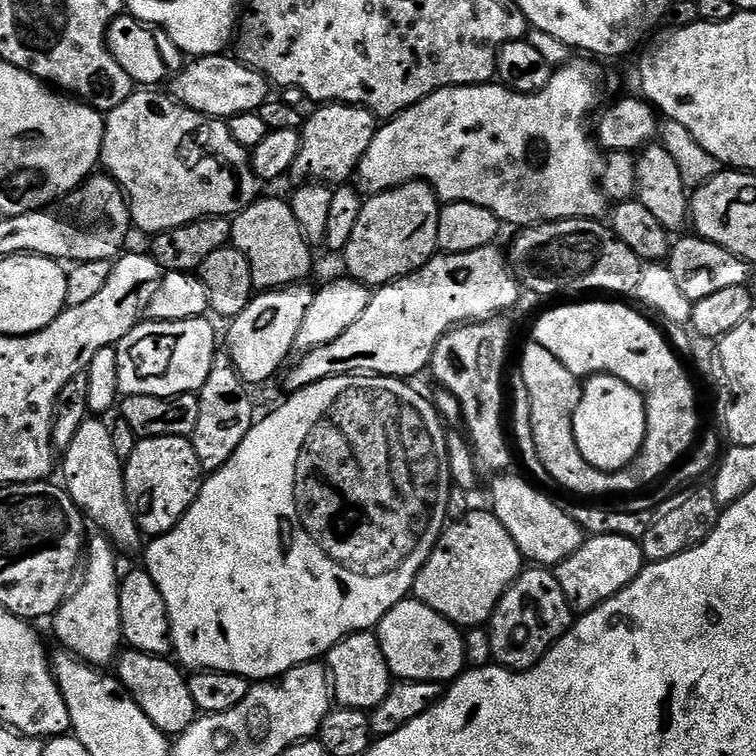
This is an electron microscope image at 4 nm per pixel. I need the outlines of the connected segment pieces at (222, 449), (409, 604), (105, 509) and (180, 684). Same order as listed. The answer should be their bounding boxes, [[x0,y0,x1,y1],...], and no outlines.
[[190,355,254,473],[378,598,465,682],[62,418,142,553],[114,650,198,736]]

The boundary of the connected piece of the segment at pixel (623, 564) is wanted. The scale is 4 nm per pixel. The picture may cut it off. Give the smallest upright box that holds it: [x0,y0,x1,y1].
[554,534,646,614]

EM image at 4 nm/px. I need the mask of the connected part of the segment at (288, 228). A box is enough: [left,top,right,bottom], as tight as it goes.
[231,198,312,290]

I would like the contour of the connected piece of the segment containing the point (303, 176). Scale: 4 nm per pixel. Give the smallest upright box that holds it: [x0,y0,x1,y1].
[290,104,378,186]

